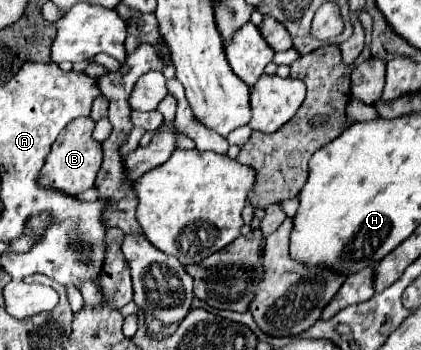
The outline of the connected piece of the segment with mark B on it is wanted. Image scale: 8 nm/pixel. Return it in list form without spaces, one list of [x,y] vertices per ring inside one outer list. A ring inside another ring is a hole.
[[[77,117],[77,121],[71,121],[65,127],[65,131],[53,143],[51,153],[47,155],[45,167],[41,171],[41,185],[43,187],[53,187],[53,189],[59,189],[59,191],[69,193],[69,195],[79,195],[79,193],[83,193],[83,191],[87,191],[89,187],[95,185],[97,173],[99,173],[99,167],[101,167],[101,161],[103,161],[103,149],[101,149],[101,143],[93,141],[93,137],[91,137],[93,127],[95,127],[95,121],[91,117]]]

